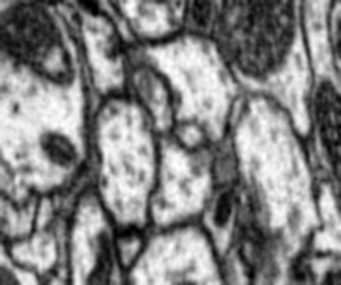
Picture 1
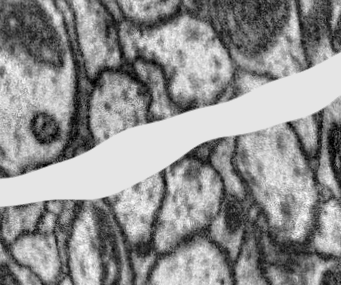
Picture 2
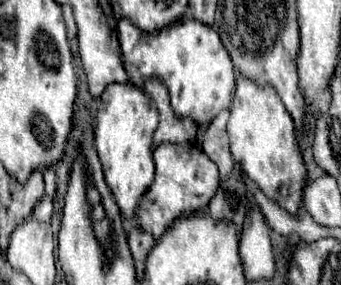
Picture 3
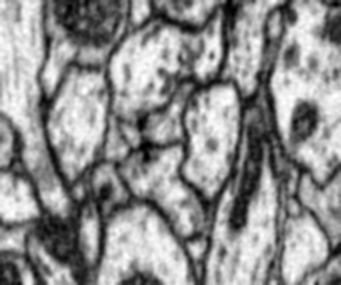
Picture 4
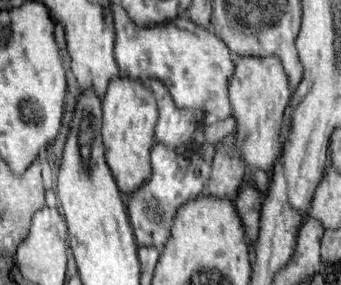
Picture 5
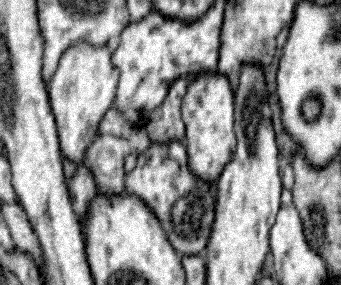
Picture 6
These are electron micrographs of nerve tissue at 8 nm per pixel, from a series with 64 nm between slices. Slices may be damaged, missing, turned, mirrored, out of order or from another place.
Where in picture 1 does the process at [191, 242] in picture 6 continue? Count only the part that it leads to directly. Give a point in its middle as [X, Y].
[187, 184]

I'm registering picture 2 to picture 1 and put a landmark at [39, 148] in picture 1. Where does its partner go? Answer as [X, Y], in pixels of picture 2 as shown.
[35, 135]

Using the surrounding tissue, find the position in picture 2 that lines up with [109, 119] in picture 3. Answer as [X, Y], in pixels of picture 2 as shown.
[103, 100]

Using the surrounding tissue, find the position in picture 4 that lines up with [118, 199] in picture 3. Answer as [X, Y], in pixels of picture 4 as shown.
[217, 199]

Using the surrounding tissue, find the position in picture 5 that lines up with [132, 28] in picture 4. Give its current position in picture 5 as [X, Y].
[208, 31]

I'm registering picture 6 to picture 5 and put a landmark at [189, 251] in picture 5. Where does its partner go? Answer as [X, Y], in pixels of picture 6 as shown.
[152, 254]

